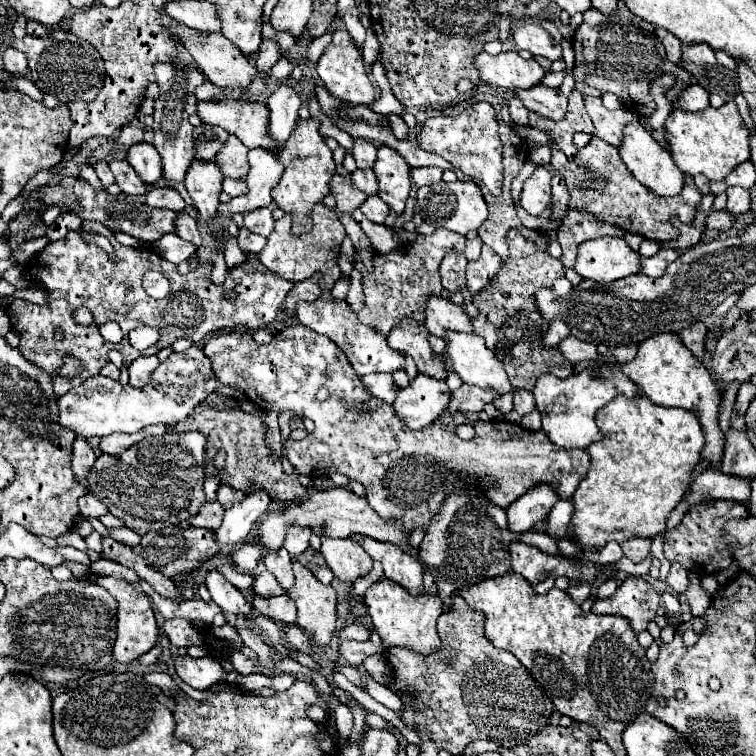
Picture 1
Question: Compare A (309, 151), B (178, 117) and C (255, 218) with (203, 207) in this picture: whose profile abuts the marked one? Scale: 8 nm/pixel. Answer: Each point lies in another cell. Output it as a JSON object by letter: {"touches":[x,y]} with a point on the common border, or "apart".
{"A":"apart","B":{"touches":[188,169]},"C":"apart"}

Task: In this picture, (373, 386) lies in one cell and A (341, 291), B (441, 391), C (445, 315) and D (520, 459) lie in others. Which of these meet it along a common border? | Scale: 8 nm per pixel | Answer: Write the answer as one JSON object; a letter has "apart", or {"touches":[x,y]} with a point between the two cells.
{"A":"apart","B":{"touches":[396,395]},"C":"apart","D":{"touches":[372,394]}}

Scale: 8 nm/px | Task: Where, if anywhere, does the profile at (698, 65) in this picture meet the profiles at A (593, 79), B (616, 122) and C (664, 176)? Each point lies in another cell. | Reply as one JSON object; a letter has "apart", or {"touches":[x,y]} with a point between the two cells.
{"A":{"touches":[688,72]},"B":"apart","C":"apart"}

